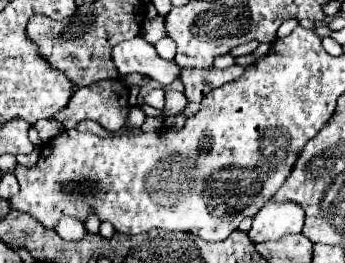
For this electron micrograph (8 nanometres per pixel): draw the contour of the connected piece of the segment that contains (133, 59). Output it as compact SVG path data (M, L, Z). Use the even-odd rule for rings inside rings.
M143 36L119 42L113 48L113 62L119 74L141 74L159 84L167 86L175 82L181 74L181 66L175 60L165 60L157 54L155 46Z

